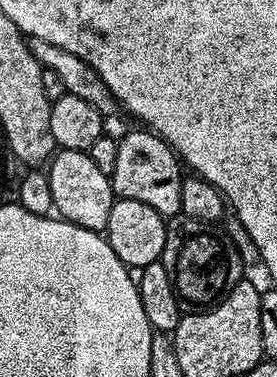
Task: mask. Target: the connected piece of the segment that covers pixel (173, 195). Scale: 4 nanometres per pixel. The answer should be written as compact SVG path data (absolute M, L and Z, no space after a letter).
M148 128L136 129L127 131L118 140L117 151L113 154L111 181L114 195L117 198L139 200L139 204L151 204L155 212L166 216L180 215L182 163L158 134Z

